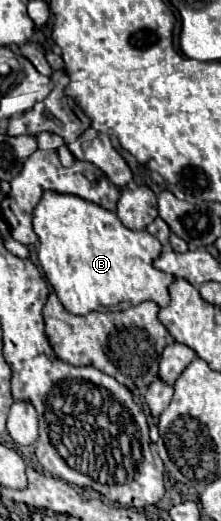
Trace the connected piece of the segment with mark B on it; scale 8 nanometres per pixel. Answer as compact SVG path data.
M53 190L43 194L33 210L31 222L39 238L39 266L71 314L83 316L121 302L139 304L151 300L161 308L169 304L167 288L173 278L153 268L153 260L161 254L161 242L147 230L129 230L115 212L73 194Z

